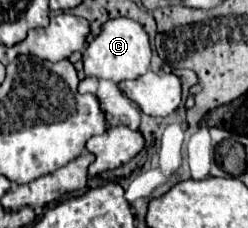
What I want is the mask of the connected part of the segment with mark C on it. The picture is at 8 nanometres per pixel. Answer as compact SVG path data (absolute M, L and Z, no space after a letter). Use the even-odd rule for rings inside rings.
M120 17L104 23L102 33L90 41L90 45L82 51L84 71L88 77L112 79L116 83L126 79L136 79L150 69L150 41L140 23Z

